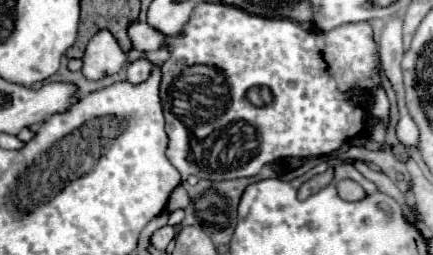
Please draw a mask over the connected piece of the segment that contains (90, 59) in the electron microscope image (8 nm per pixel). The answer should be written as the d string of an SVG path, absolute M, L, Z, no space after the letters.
M99 30L87 44L87 50L83 54L83 76L89 80L99 80L103 76L115 74L121 70L125 62L132 62L145 58L153 65L162 65L170 56L169 48L161 48L156 51L137 51L125 54L117 40L107 30Z

